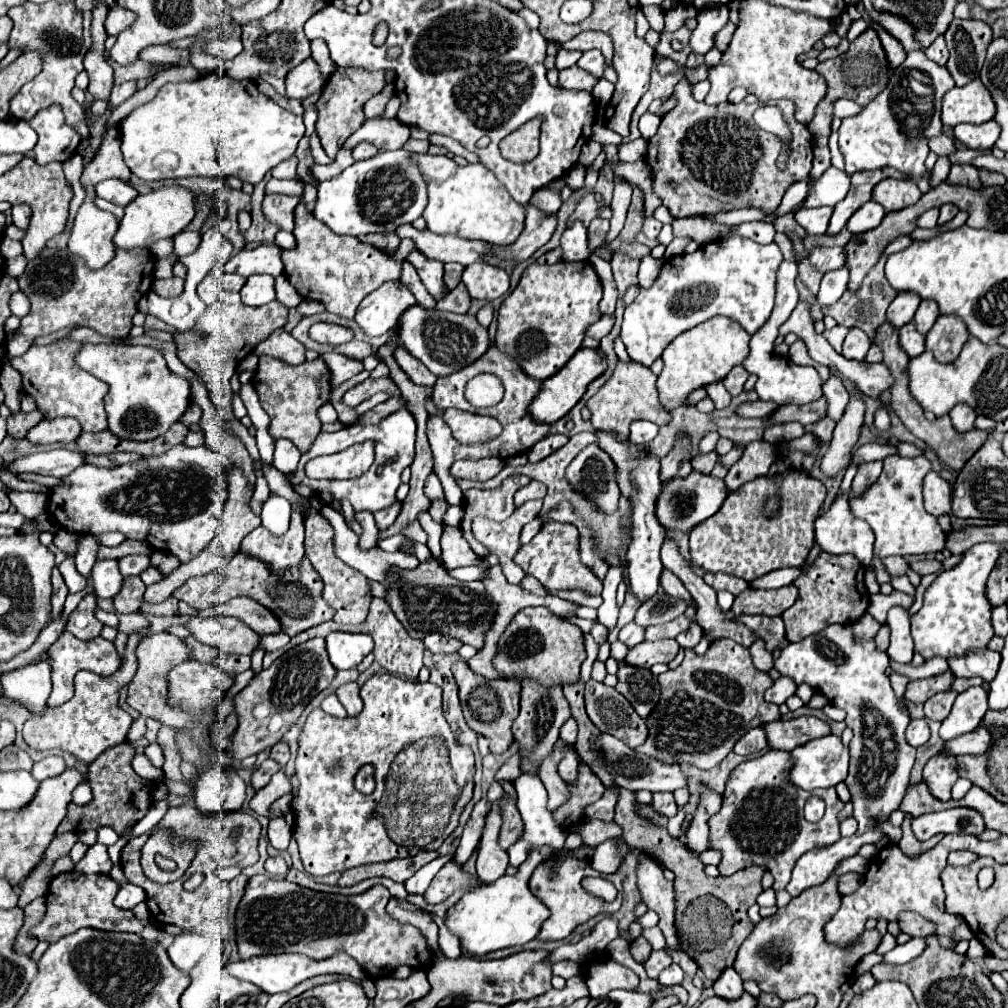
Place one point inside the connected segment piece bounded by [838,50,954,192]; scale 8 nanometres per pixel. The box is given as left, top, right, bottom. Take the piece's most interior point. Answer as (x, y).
(893, 131)

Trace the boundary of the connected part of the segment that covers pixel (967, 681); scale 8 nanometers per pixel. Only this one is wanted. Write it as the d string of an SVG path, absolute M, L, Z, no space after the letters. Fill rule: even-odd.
M956 678L956 680L952 682L952 690L960 694L960 692L972 688L972 686L982 686L982 684L984 684L982 678Z

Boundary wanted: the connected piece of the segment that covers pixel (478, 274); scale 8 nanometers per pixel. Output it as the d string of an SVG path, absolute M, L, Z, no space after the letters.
M474 263L462 274L462 282L466 284L472 298L496 300L508 292L508 272L502 268L486 263Z

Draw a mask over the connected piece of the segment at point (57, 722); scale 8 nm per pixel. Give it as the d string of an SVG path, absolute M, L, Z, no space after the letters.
M146 630L142 632L132 632L126 642L124 656L120 658L120 668L114 672L114 676L98 676L94 672L78 672L74 684L76 684L76 694L64 702L62 706L46 706L44 714L34 714L30 712L30 718L24 724L24 740L32 750L50 750L58 748L64 752L74 754L80 762L92 764L98 754L104 750L112 748L114 744L126 742L128 728L132 724L132 718L128 712L124 712L118 706L120 698L120 688L124 688L136 670L136 656L134 650L138 642L146 636Z

